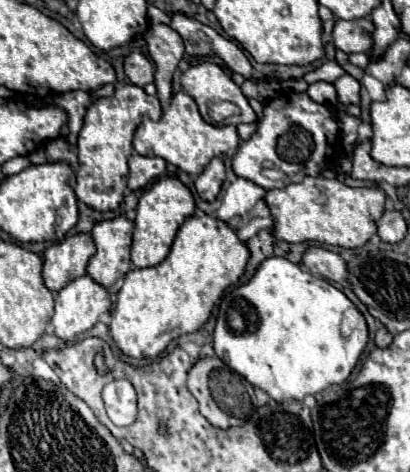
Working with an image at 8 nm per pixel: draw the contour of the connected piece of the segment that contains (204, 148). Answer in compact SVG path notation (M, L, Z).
M178 91L172 101L168 111L162 115L160 121L146 121L138 127L134 135L134 149L138 155L146 157L162 157L166 163L176 165L184 173L196 177L204 171L204 167L214 159L224 155L228 149L236 149L240 143L236 127L226 125L226 127L214 127L208 125L202 117L200 111L194 103L192 97L188 97L184 91Z

